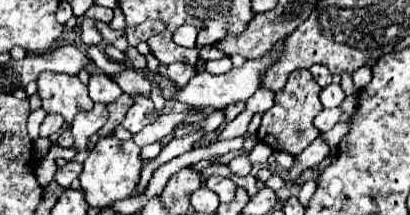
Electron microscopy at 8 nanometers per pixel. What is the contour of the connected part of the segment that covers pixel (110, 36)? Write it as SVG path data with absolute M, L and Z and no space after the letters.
M96 21L96 26L99 32L102 34L103 39L109 44L113 43L118 38L126 38L124 31L115 31L101 21Z

